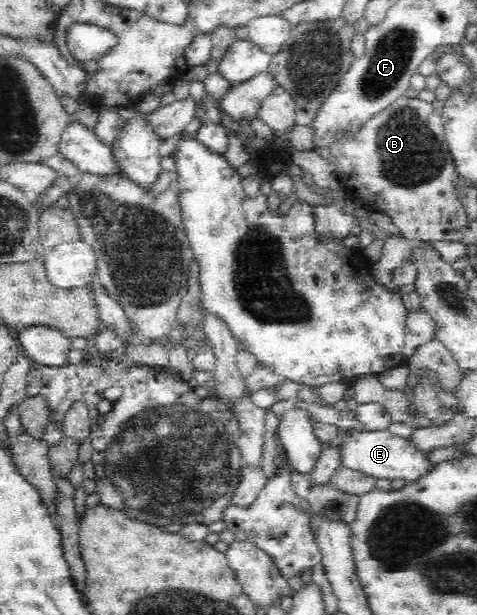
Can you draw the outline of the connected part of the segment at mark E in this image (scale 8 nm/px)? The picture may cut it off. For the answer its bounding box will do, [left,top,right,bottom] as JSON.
[339,429,436,486]

